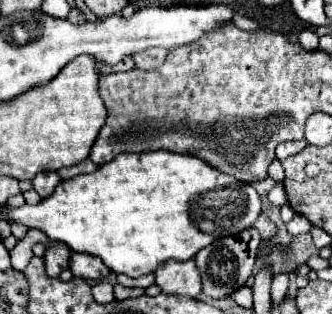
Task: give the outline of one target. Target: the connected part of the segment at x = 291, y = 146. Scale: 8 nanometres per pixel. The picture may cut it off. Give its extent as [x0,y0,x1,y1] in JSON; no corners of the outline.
[276,140,308,160]

